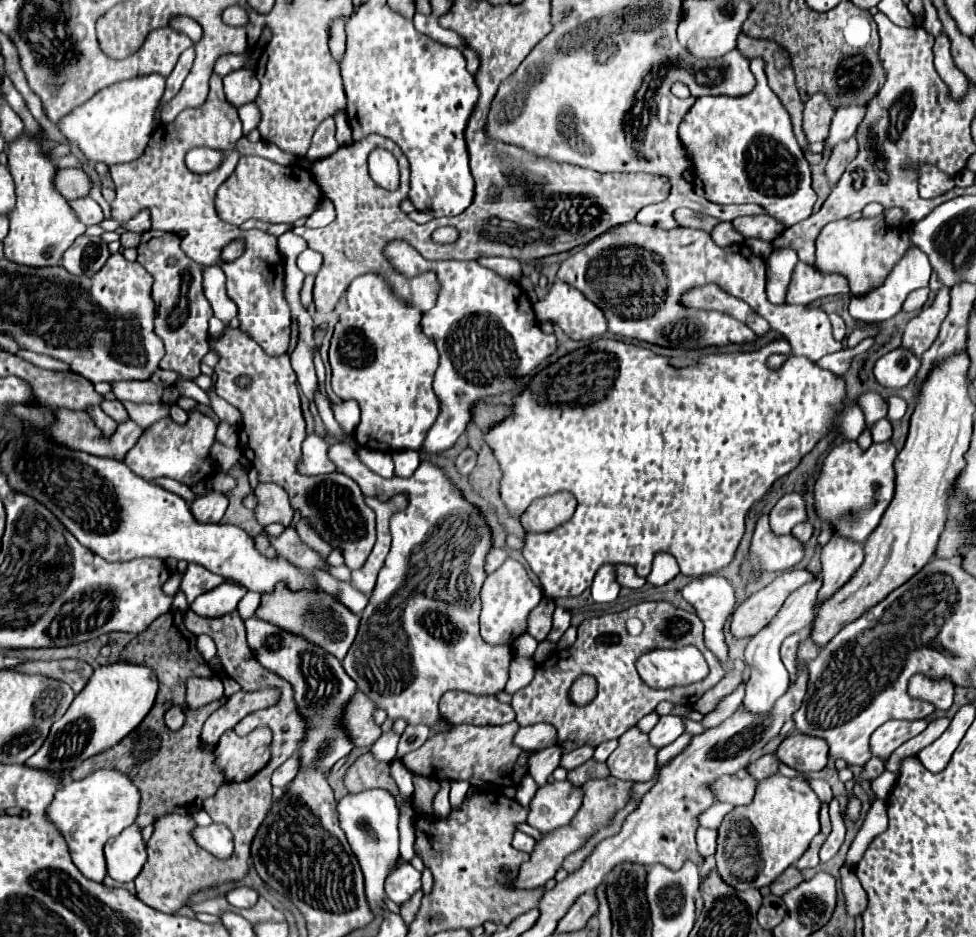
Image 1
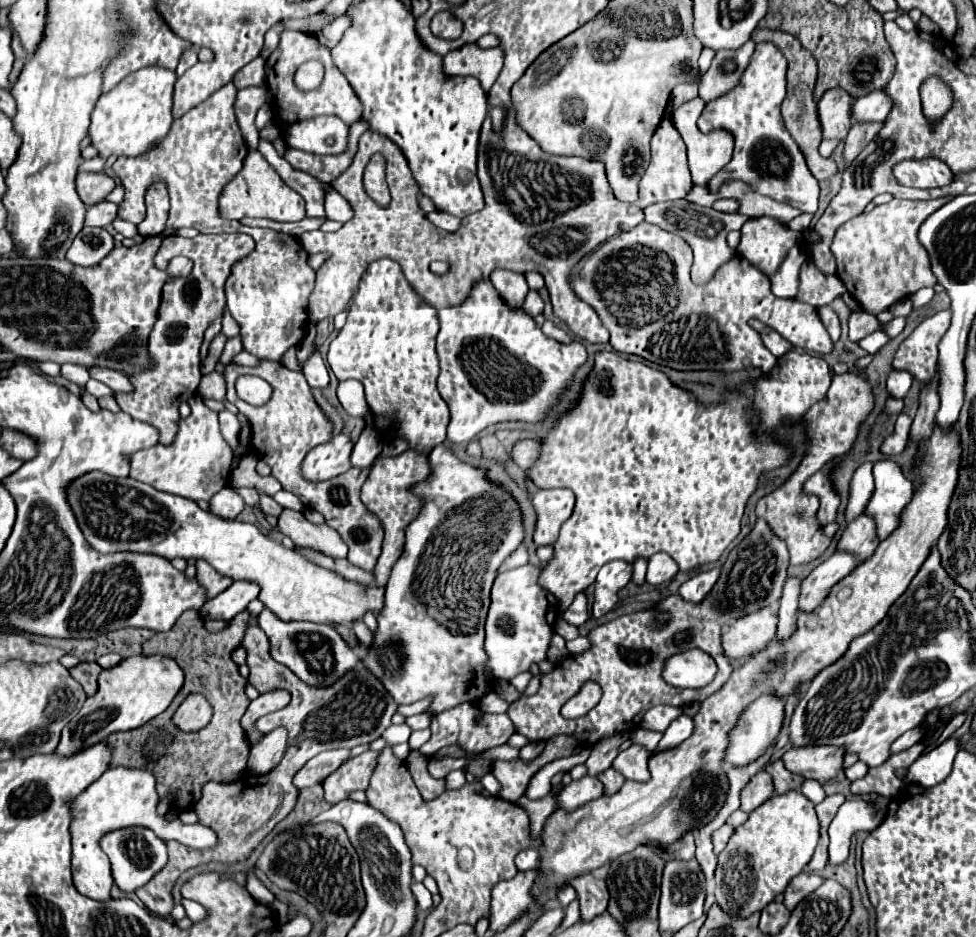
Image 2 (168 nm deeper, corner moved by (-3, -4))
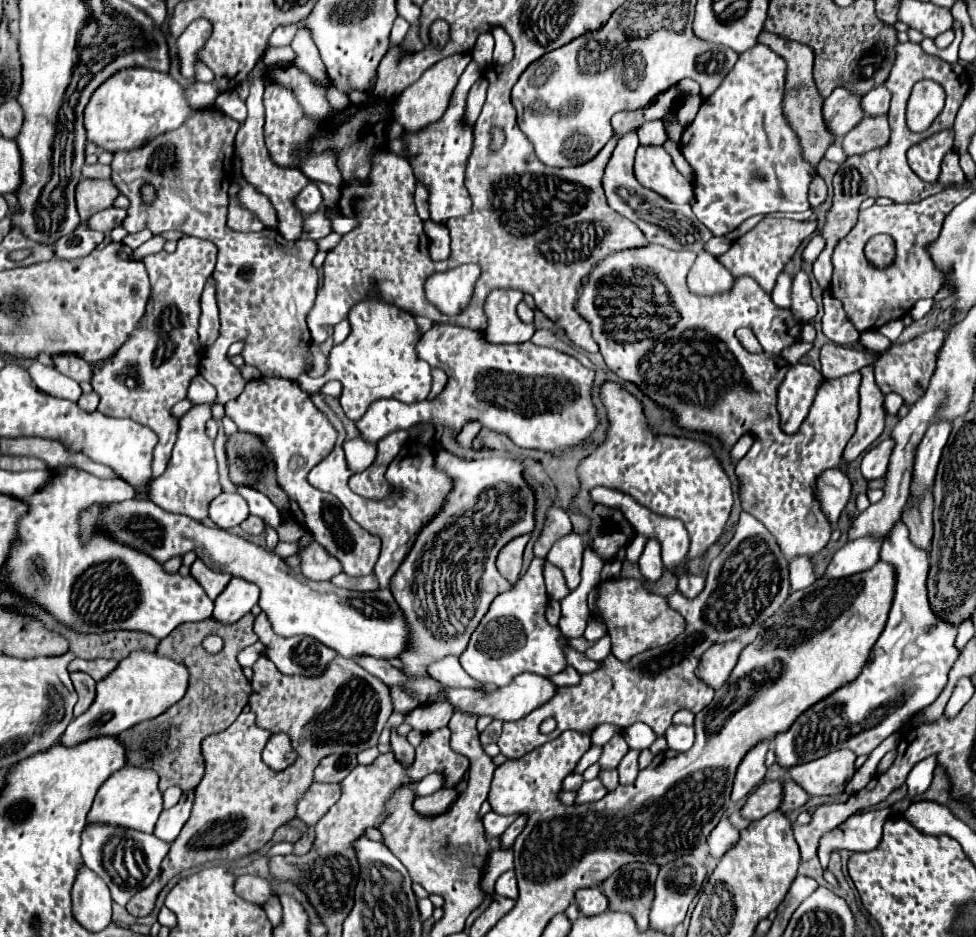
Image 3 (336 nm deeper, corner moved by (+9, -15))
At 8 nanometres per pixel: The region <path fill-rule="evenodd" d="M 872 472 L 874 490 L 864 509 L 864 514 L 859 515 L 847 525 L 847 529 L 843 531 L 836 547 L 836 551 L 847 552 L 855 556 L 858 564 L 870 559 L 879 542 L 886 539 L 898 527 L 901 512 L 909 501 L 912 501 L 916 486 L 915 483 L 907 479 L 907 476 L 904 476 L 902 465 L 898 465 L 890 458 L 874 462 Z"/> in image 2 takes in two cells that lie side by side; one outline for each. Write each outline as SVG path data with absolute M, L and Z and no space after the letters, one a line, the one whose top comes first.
M890 458L873 464L873 494L864 509L864 515L874 518L877 537L886 539L899 525L901 512L914 495L915 483L904 476L902 465Z
M861 514L849 523L837 543L836 551L855 556L858 564L873 556L880 540L877 537L874 518Z

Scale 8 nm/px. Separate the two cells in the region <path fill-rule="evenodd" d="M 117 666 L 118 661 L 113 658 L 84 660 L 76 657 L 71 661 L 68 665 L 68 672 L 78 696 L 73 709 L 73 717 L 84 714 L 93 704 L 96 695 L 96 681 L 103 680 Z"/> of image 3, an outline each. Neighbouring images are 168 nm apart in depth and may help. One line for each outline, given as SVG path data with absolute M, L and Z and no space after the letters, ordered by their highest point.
M75 658L68 665L68 672L83 672L90 674L95 681L103 680L104 677L113 672L118 666L118 661L113 658L99 658L95 660L84 660Z
M83 672L70 673L70 680L77 693L78 699L73 709L73 717L84 714L93 704L96 695L96 681L90 674Z

